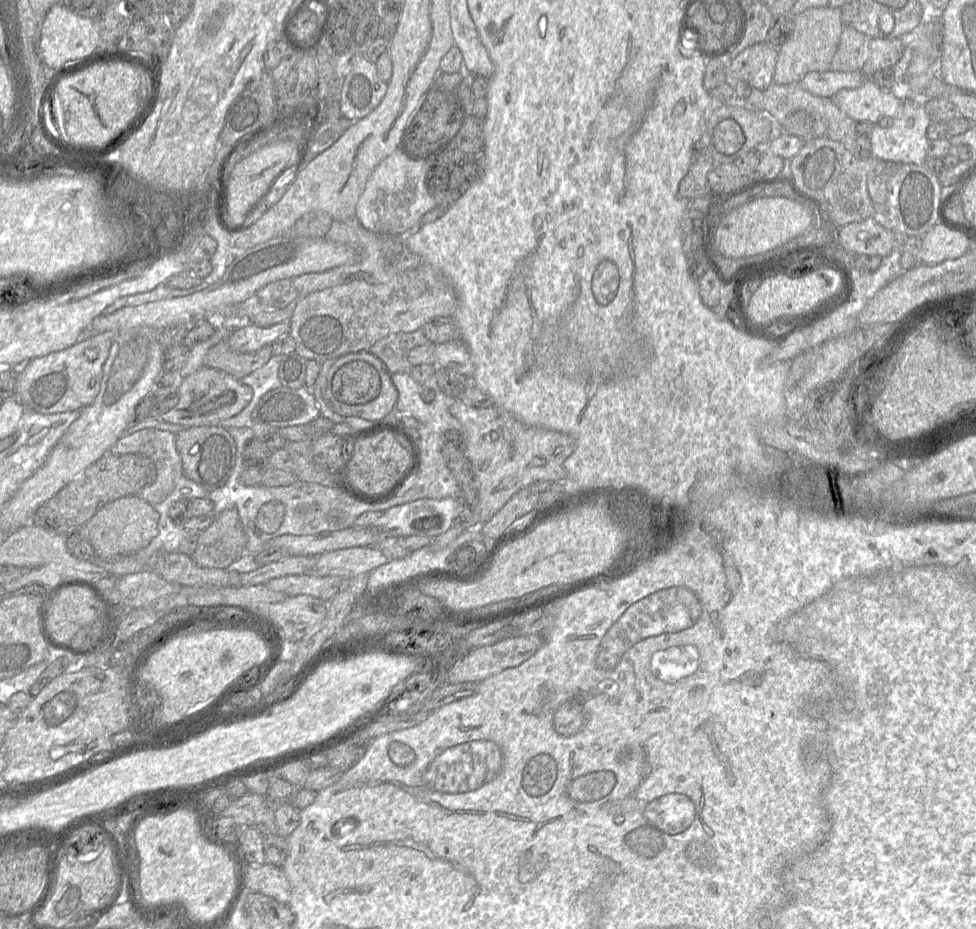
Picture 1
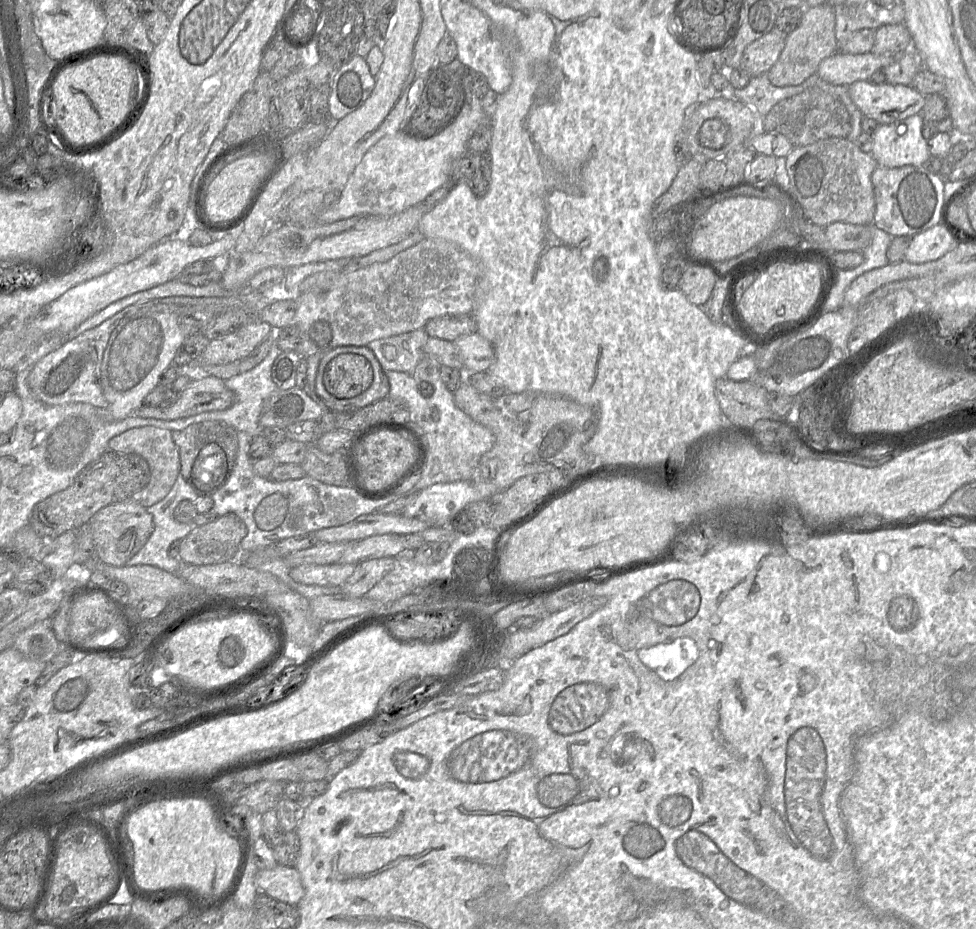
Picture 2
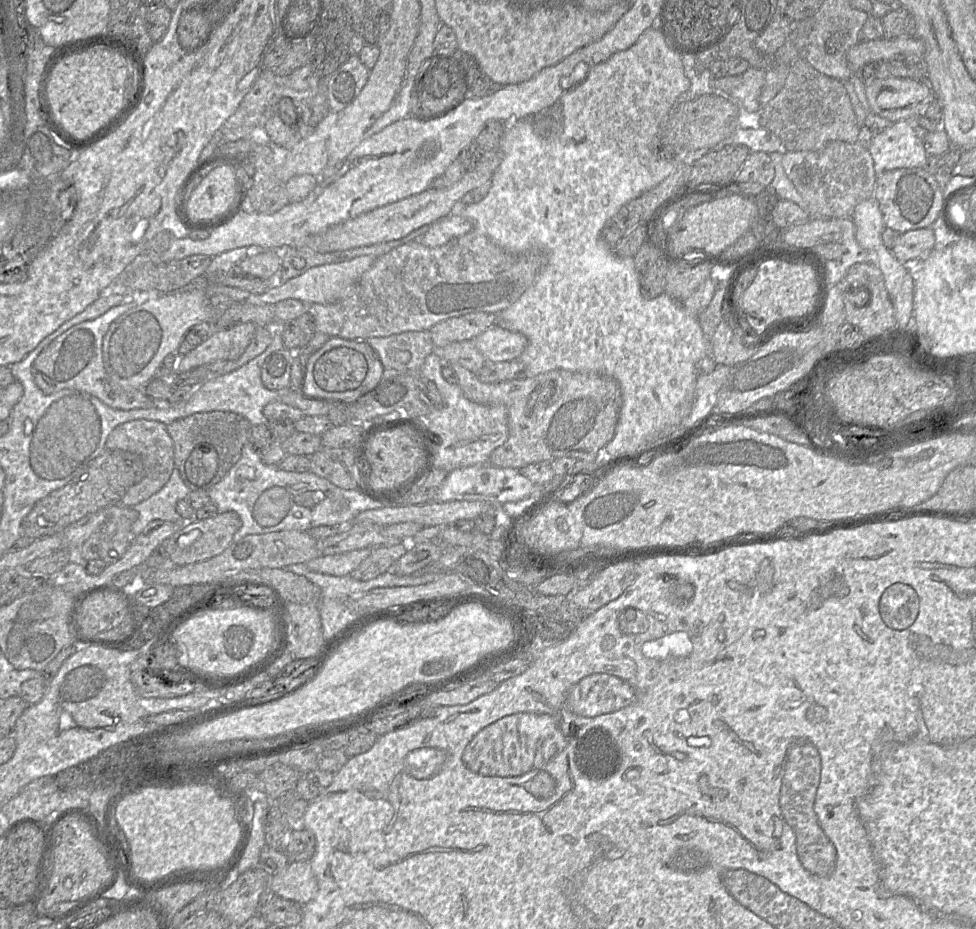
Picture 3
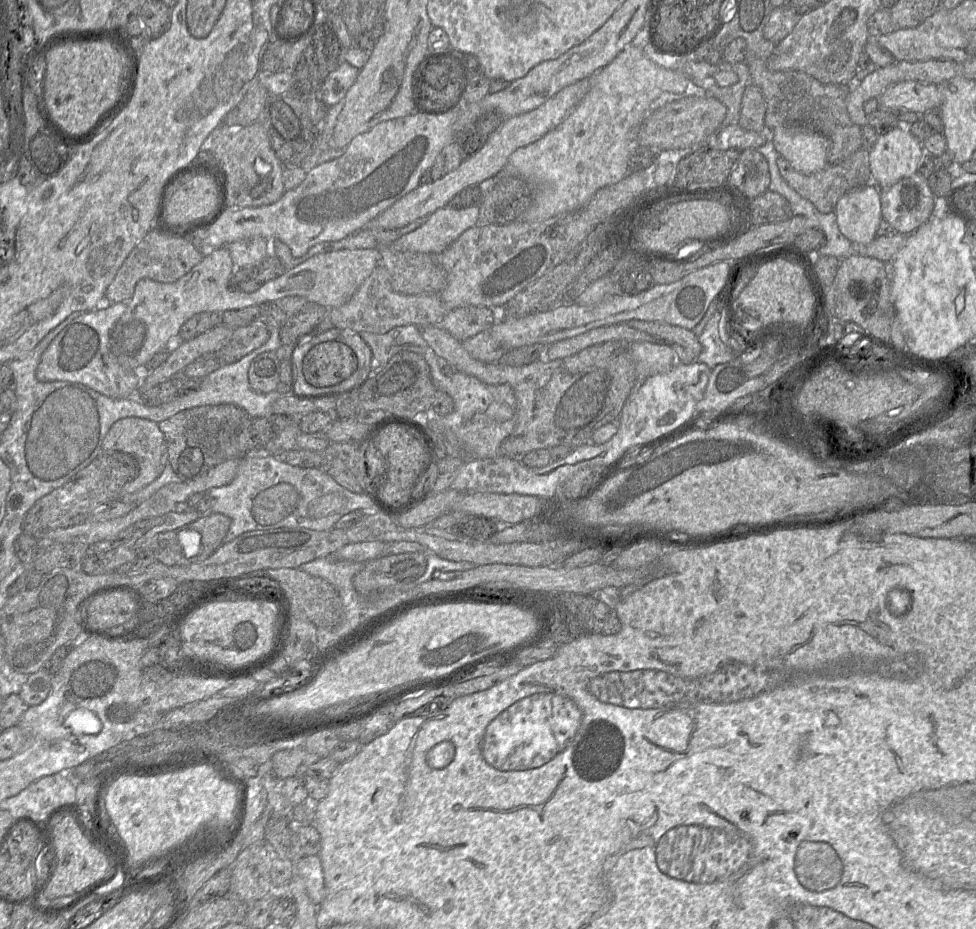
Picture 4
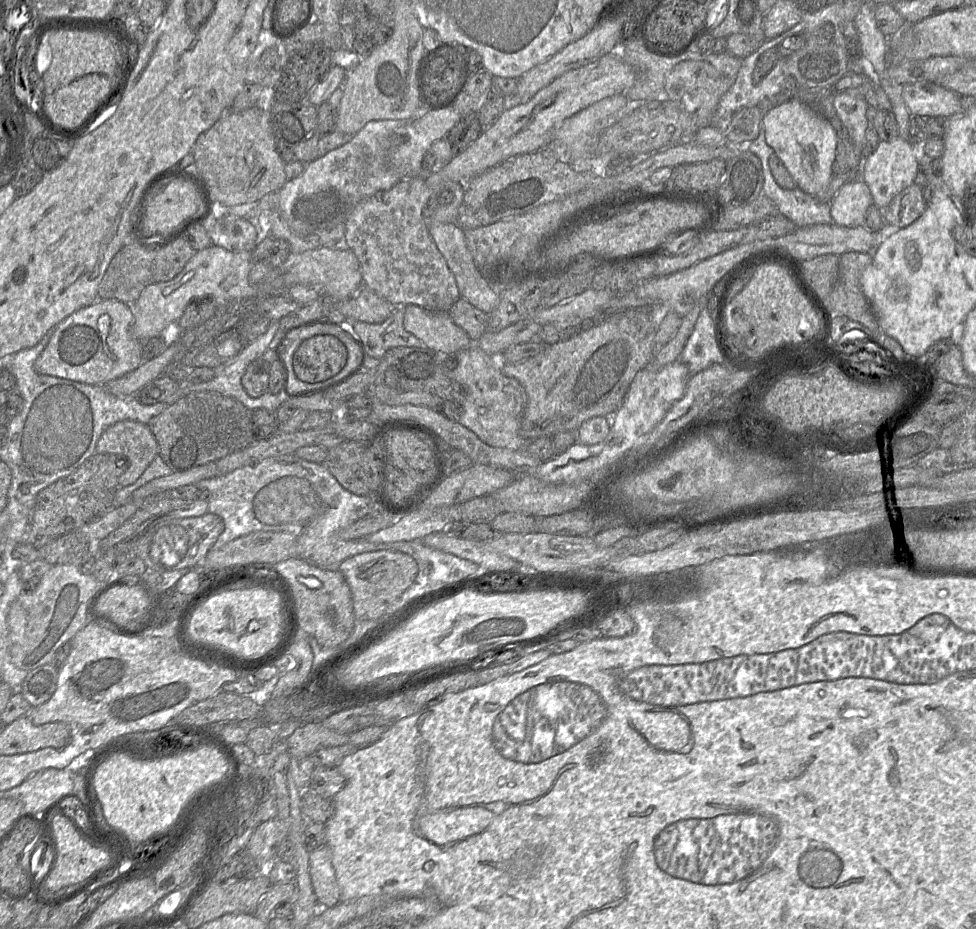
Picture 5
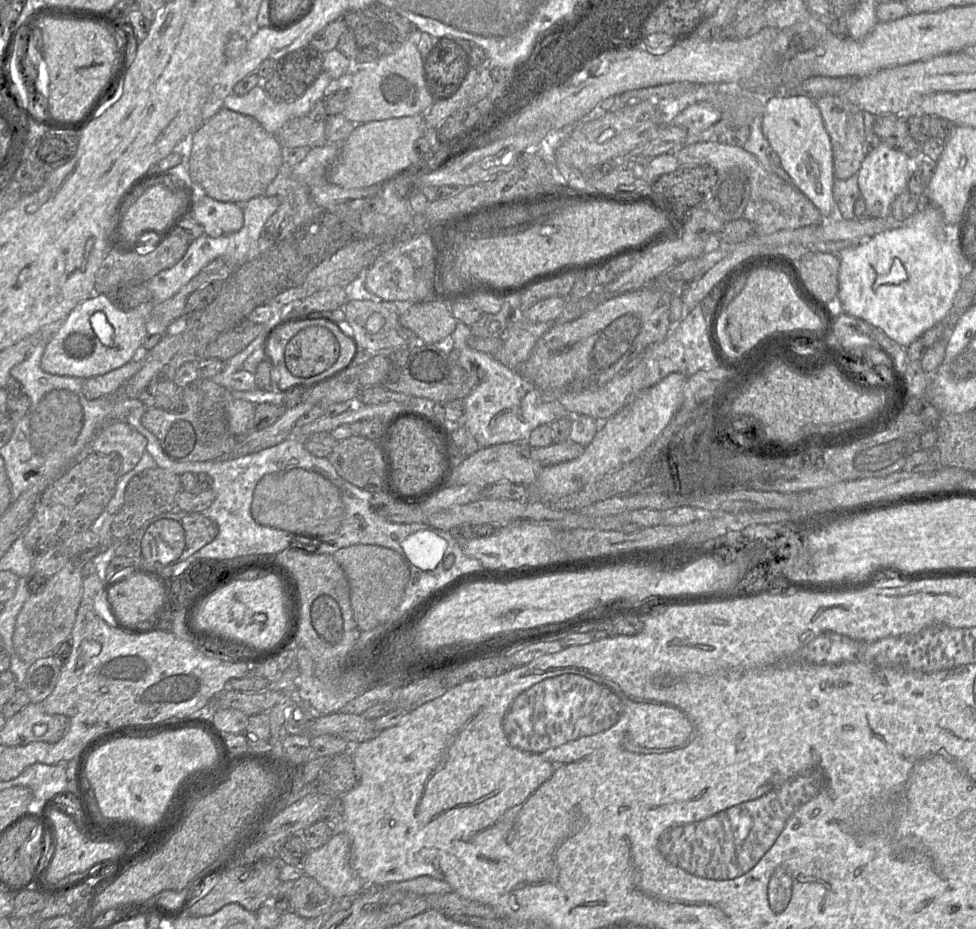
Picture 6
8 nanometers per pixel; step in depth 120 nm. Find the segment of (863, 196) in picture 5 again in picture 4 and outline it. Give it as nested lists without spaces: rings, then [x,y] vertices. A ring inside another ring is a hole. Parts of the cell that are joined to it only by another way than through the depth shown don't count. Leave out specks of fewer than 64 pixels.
[[[869,183],[847,192],[838,200],[834,212],[839,230],[852,244],[869,244],[877,236],[882,219],[879,187]]]

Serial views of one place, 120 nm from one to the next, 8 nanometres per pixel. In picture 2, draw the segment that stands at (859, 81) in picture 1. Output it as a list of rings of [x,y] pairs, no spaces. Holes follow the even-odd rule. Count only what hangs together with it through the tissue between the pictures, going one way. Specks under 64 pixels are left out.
[[[836,52],[819,64],[816,74],[832,85],[849,86],[857,81],[869,81],[874,72],[894,63],[899,56],[883,56],[869,52],[847,54]]]

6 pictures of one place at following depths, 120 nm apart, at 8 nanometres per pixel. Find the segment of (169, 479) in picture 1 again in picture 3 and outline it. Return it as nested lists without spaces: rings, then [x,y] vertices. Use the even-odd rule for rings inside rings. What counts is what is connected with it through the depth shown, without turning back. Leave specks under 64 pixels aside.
[[[137,419],[116,426],[106,440],[106,450],[123,450],[139,455],[144,463],[145,475],[140,482],[131,486],[121,504],[135,506],[158,492],[169,480],[174,469],[174,446],[166,425],[159,421]]]

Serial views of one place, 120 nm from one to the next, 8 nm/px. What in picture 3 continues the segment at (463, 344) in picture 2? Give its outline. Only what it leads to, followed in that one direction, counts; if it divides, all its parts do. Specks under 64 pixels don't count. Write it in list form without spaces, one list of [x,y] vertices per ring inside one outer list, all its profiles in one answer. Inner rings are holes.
[[[493,325],[472,339],[486,362],[506,362],[520,357],[527,346],[527,338],[517,332]]]

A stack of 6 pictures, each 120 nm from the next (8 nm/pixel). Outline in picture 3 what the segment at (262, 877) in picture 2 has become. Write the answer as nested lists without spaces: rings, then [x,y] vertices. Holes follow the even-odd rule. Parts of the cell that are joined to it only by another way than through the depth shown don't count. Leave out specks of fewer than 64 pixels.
[[[289,861],[288,865],[269,878],[269,892],[305,905],[318,891],[318,884],[309,861]]]

